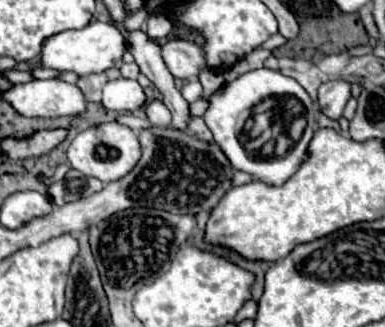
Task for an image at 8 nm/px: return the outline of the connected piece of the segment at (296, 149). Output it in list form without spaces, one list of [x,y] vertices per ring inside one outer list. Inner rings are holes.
[[[259,68],[231,82],[225,82],[207,96],[207,102],[209,108],[203,114],[203,120],[213,132],[213,140],[221,146],[221,150],[225,150],[229,162],[233,162],[235,170],[249,172],[257,180],[279,186],[307,158],[305,148],[313,138],[315,114],[309,94],[301,88],[297,80],[281,74],[279,70]],[[267,98],[275,98],[273,116],[269,110],[273,104]],[[241,116],[243,116],[243,124],[241,124]],[[283,138],[287,138],[289,142],[281,142]]]

